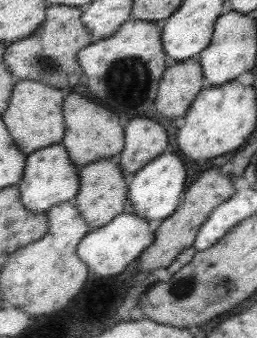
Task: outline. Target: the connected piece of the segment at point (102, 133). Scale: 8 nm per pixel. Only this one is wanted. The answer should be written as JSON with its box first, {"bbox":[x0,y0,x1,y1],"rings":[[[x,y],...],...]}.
{"bbox":[61,93,125,167],"rings":[[[80,93],[67,95],[63,107],[66,127],[61,143],[68,150],[70,161],[77,167],[84,167],[100,158],[111,158],[125,148],[124,127],[120,125],[118,115],[110,109],[94,103]]]}

